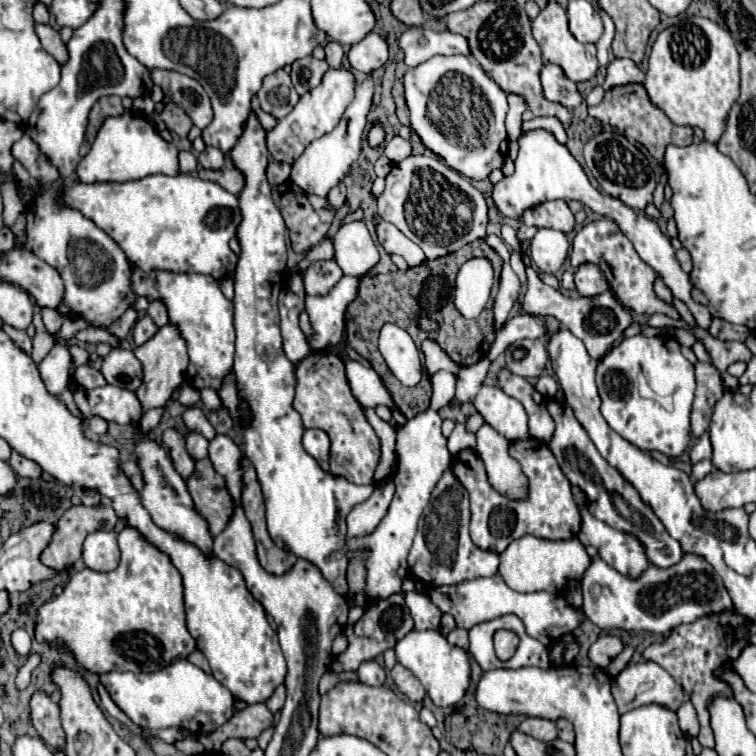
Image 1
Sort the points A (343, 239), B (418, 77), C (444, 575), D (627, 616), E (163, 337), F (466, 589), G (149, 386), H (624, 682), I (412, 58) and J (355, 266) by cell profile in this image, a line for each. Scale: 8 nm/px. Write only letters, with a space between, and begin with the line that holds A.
A J
B
C
D
E G
F
H
I

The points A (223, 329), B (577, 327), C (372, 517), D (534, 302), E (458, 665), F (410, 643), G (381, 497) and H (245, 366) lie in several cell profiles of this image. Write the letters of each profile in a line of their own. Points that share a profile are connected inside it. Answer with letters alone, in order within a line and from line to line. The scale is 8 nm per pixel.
A
B D
C G
E F
H

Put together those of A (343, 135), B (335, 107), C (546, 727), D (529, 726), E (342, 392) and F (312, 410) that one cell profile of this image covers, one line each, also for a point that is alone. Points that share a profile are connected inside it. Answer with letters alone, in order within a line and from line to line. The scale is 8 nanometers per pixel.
A
B
C D
E F

